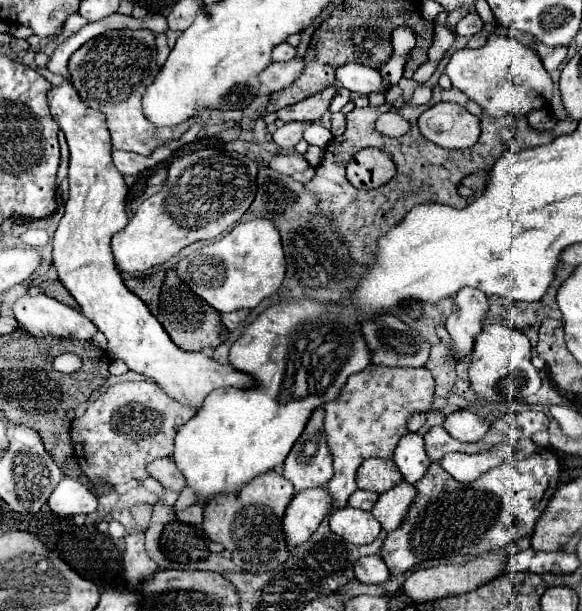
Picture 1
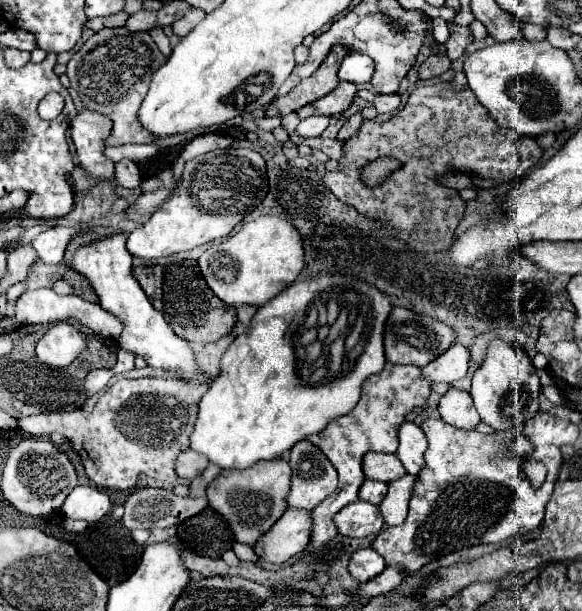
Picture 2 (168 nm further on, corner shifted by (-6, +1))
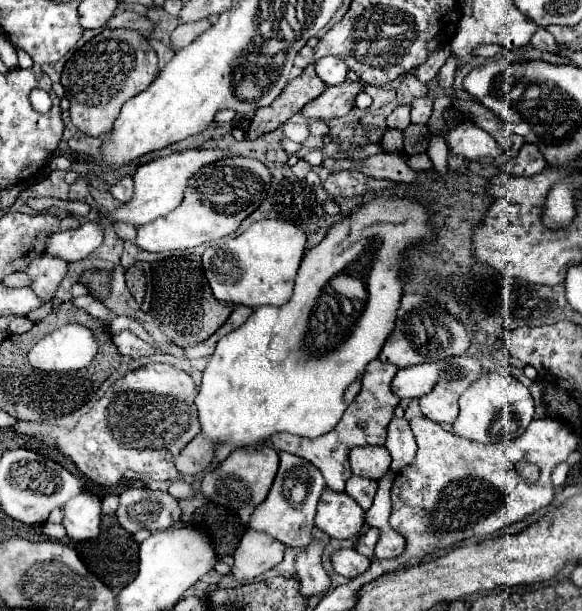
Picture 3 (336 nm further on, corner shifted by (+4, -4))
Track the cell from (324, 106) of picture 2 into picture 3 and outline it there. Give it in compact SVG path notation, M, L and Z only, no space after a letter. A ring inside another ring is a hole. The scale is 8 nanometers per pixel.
M344 81L336 87L326 87L326 91L302 107L302 115L308 119L334 119L344 117L352 107L356 95L362 91L360 83Z

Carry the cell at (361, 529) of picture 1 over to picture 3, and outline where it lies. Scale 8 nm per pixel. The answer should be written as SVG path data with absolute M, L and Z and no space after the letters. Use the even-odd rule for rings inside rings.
M324 489L318 513L316 527L334 539L350 539L360 533L364 525L364 509L346 493L332 493Z

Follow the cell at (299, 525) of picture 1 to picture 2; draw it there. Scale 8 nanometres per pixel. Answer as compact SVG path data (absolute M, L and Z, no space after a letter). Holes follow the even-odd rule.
M288 508L282 518L254 544L254 552L260 560L284 564L292 556L304 552L310 542L310 512Z

